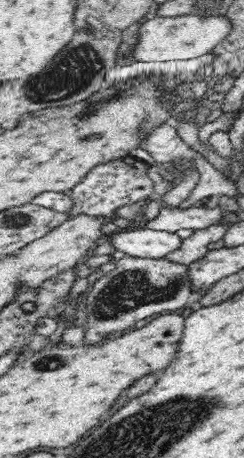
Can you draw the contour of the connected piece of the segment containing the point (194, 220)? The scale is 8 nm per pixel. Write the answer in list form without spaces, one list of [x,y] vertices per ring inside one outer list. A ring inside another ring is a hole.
[[[165,204],[159,207],[158,214],[153,219],[145,219],[145,224],[141,228],[147,228],[156,231],[167,231],[170,233],[176,233],[181,228],[193,228],[193,230],[199,230],[201,228],[207,228],[209,224],[215,224],[221,220],[221,208],[211,204],[210,207],[205,205],[192,205],[186,208],[180,206],[171,206]]]

